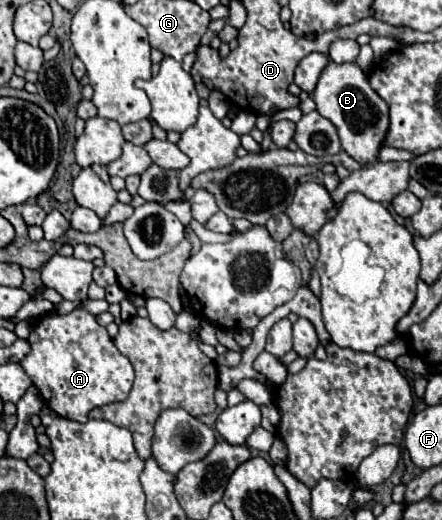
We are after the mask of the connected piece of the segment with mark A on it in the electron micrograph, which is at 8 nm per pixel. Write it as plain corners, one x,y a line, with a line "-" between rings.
81,308
65,316
47,314
39,318
29,342
31,354
27,354
21,366
43,394
45,404
63,418
87,422
89,410
127,398
133,386
131,362
119,354
107,330
97,324
95,316

